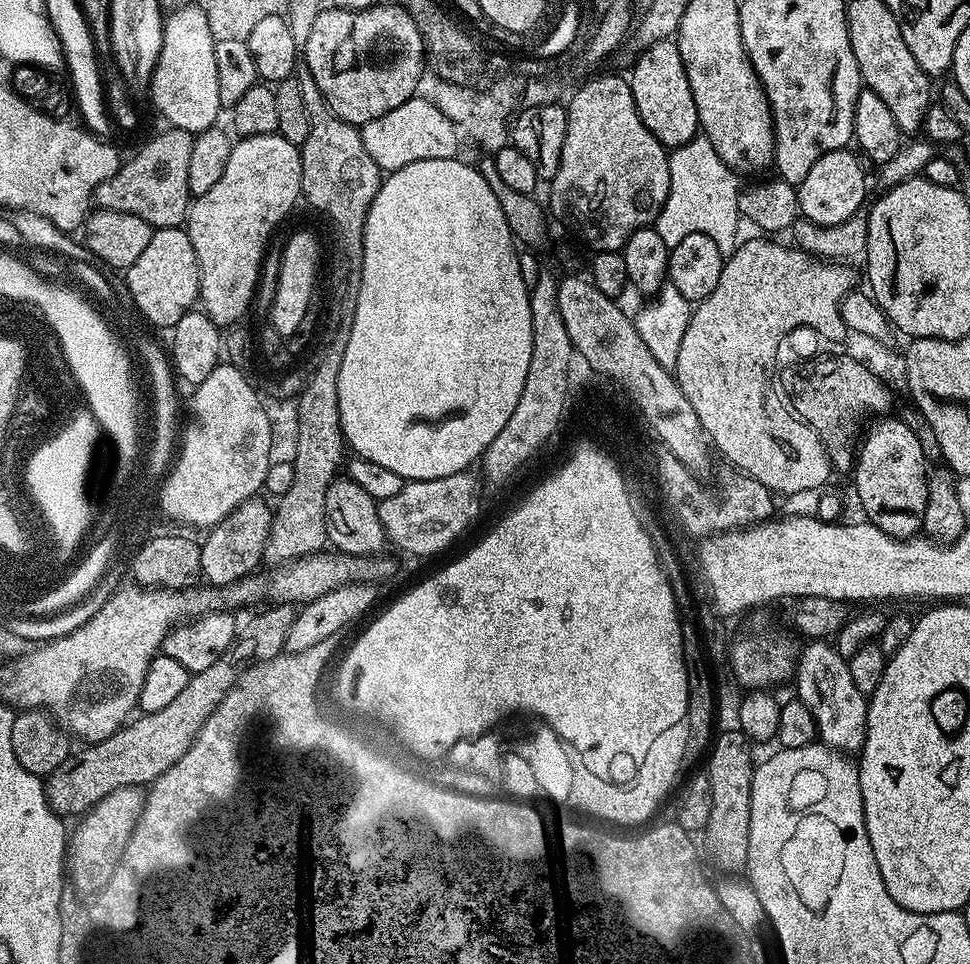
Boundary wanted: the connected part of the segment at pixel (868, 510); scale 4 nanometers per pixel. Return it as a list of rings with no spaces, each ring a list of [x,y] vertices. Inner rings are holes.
[[[880,418],[876,425],[868,432],[868,437],[863,440],[858,448],[858,455],[854,460],[854,477],[856,476],[856,496],[860,499],[860,504],[864,507],[867,523],[872,524],[878,530],[882,530],[887,536],[892,536],[896,540],[906,540],[915,537],[917,533],[924,527],[924,511],[926,510],[926,494],[928,493],[928,474],[930,471],[929,465],[926,463],[922,454],[921,443],[915,438],[914,432],[910,430],[910,426],[906,426],[899,418],[893,418],[893,420],[884,420],[888,418]]]

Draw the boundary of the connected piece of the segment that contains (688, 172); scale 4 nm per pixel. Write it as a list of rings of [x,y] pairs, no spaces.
[[[697,134],[690,142],[671,149],[668,152],[668,165],[670,166],[670,194],[663,204],[662,210],[656,216],[654,226],[661,235],[662,242],[668,249],[678,246],[687,234],[706,234],[718,245],[725,259],[728,259],[736,252],[740,244],[738,238],[738,222],[740,223],[740,185],[738,186],[737,173],[732,171],[730,166],[718,156],[718,150],[702,134]]]

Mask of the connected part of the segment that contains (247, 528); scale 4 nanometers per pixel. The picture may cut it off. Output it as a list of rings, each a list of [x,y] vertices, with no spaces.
[[[253,498],[245,504],[238,505],[232,513],[207,533],[202,540],[202,576],[209,585],[223,586],[233,584],[235,580],[242,580],[253,575],[252,572],[264,560],[266,538],[270,534],[273,509],[268,508]]]

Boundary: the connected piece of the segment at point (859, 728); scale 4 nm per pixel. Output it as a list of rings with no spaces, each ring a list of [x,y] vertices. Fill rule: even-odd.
[[[824,640],[809,641],[806,646],[801,649],[797,659],[794,677],[797,697],[814,714],[817,735],[827,747],[848,752],[859,751],[864,744],[868,721],[867,697],[854,684],[847,659],[837,654],[831,643]]]

